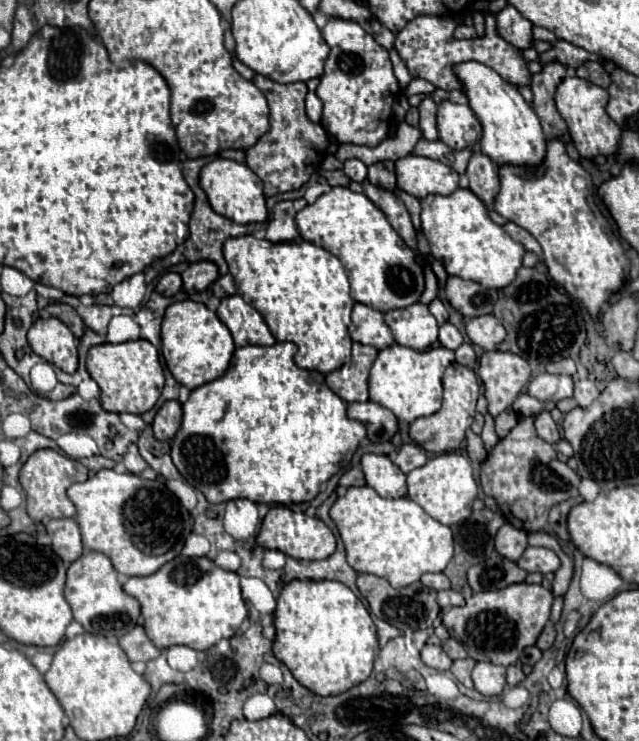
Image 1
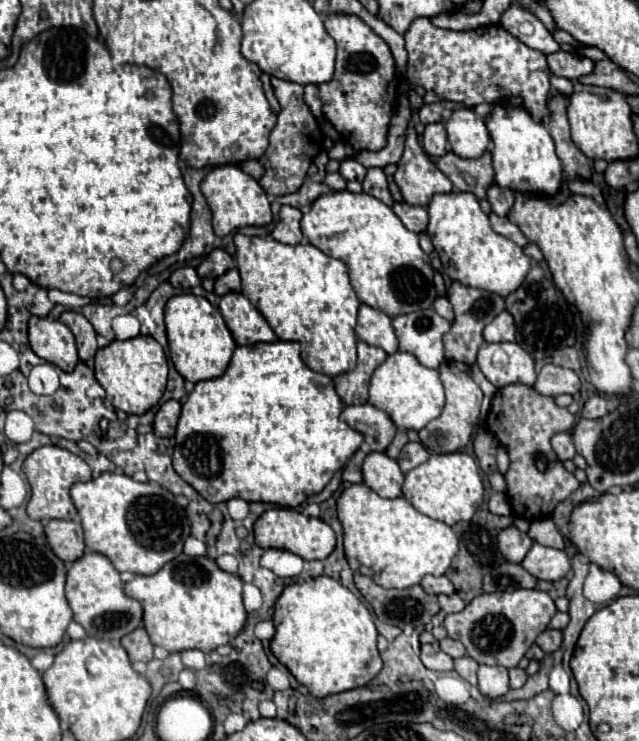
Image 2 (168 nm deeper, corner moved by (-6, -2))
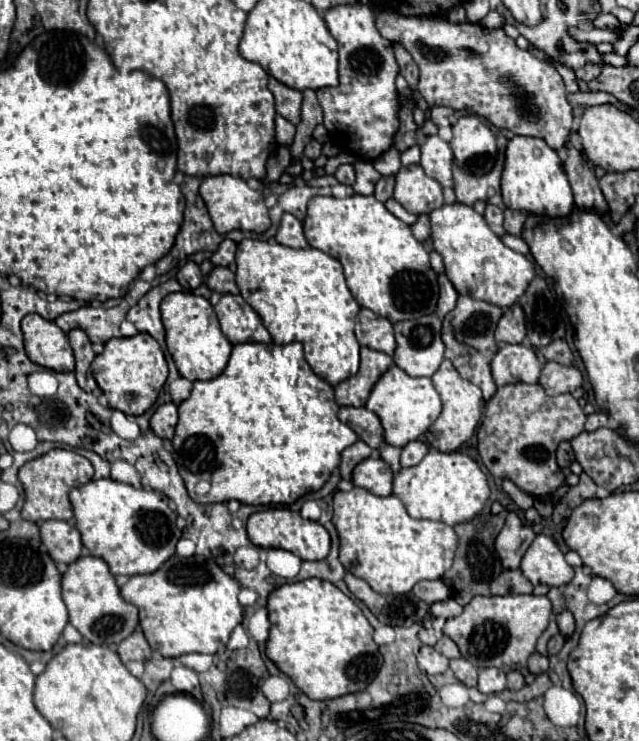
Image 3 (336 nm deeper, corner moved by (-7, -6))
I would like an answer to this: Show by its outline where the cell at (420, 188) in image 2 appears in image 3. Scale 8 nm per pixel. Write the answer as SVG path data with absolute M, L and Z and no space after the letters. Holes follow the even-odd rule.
M420 165L400 167L396 173L394 199L410 213L430 213L436 207L444 205L442 187L436 179L428 177Z

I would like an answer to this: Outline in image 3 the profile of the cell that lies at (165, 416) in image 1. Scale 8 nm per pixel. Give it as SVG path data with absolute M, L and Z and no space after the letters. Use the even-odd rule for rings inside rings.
M174 403L160 405L150 417L150 429L160 439L172 439L176 423L178 423L178 407Z

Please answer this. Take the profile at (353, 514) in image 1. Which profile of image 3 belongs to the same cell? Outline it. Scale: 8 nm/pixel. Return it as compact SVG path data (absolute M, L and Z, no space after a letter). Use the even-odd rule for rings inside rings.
M354 487L352 491L336 491L334 493L334 515L332 523L340 537L340 563L344 569L360 579L364 579L376 593L410 593L412 587L422 579L442 579L442 575L452 567L454 551L456 551L456 533L454 527L438 521L420 521L412 519L402 505L402 501L394 495L376 497L362 487Z

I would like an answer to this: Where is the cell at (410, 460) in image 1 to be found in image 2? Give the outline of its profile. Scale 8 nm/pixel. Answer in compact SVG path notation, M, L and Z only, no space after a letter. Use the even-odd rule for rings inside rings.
M407 443L403 449L401 449L401 455L399 455L399 467L401 467L401 471L403 473L407 473L407 471L411 471L411 469L415 469L417 465L421 465L421 463L425 463L429 459L429 453L427 453L427 449L421 445L421 443Z

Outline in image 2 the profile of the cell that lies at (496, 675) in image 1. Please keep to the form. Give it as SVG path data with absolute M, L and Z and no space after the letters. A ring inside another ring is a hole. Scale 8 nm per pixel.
M481 665L479 667L479 691L489 699L499 699L509 691L509 675L505 667L491 667Z

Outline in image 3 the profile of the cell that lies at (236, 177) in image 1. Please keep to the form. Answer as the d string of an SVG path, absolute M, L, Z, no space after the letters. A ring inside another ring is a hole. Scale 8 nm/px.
M232 175L204 177L200 185L200 195L206 203L214 229L220 235L226 235L232 229L264 233L270 227L270 217L268 217L268 207L264 205L264 197L258 191L250 189L242 177L232 177Z

